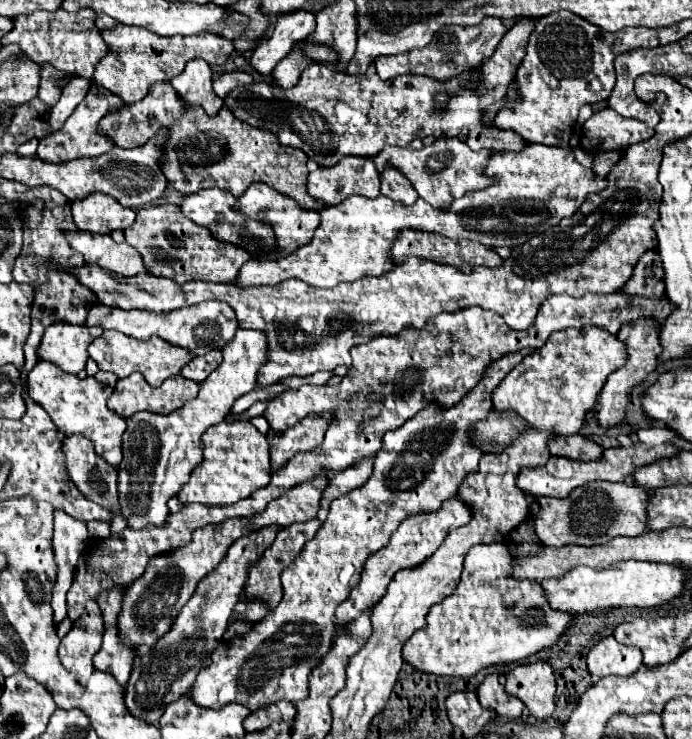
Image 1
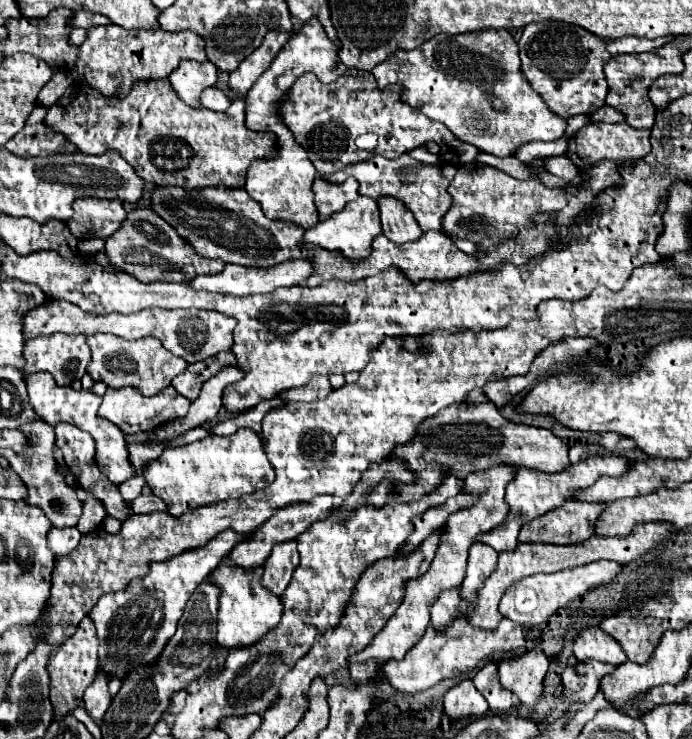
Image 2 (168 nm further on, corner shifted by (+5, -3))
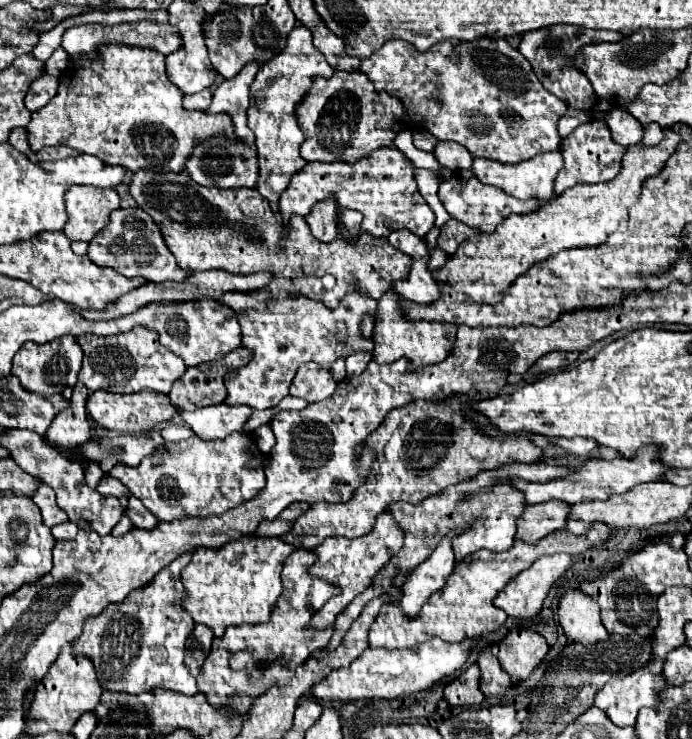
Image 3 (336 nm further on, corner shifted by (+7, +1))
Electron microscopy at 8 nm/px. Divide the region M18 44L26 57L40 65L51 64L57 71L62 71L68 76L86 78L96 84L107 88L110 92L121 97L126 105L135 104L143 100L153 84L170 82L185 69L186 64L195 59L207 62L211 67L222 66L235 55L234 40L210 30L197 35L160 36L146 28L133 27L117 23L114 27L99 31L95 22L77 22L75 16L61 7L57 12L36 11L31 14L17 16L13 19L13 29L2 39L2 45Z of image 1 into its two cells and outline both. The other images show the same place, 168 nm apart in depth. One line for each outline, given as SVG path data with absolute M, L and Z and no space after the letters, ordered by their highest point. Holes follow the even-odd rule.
M63 7L57 12L39 10L17 16L13 19L13 29L2 39L2 45L11 43L18 44L24 55L38 65L48 63L70 77L76 75L91 82L94 68L108 51L107 43L103 41L95 22L77 22L75 16L71 16Z
M117 23L114 27L101 31L101 37L107 43L108 51L106 56L102 56L101 61L94 68L93 82L117 94L126 105L143 100L153 84L170 82L174 76L178 76L183 72L186 64L191 60L201 59L207 62L209 66L217 67L224 65L235 55L234 40L228 40L224 36L216 34L213 30L197 35L160 36L146 28Z

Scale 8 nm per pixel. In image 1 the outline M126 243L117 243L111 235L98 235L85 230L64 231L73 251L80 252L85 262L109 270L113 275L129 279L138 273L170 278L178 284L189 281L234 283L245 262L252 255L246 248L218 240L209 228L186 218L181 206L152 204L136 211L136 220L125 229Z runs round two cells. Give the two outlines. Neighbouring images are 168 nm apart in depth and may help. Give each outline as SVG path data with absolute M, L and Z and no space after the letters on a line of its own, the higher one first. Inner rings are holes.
M152 204L136 211L136 220L125 229L126 244L141 254L148 273L170 278L178 284L189 281L234 283L245 262L252 255L246 248L218 240L209 228L186 218L181 206L175 204Z
M85 230L64 231L73 251L80 252L85 262L109 270L113 275L129 279L148 272L141 254L126 243L117 243L111 235L98 235Z

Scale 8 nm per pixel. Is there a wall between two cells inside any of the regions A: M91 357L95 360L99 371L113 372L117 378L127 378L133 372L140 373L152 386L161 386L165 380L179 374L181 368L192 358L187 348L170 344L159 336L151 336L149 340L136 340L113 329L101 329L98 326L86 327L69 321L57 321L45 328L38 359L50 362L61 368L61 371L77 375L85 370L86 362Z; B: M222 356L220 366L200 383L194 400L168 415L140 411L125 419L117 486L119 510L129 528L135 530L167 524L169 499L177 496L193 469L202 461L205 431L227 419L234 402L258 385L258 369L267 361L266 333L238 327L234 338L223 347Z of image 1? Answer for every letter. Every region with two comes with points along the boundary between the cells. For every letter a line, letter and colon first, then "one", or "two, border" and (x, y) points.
A: two, border (104, 329), (87, 347), (90, 356)
B: one

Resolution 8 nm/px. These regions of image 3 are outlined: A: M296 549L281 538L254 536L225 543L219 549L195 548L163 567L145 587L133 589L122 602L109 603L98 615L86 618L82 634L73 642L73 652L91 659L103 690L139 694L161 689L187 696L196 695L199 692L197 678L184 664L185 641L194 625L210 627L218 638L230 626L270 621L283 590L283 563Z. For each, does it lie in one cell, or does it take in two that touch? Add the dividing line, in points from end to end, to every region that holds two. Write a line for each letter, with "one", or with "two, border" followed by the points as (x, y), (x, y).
A: two, border (194, 550), (191, 558), (180, 572), (180, 579), (184, 589), (181, 603), (195, 623)

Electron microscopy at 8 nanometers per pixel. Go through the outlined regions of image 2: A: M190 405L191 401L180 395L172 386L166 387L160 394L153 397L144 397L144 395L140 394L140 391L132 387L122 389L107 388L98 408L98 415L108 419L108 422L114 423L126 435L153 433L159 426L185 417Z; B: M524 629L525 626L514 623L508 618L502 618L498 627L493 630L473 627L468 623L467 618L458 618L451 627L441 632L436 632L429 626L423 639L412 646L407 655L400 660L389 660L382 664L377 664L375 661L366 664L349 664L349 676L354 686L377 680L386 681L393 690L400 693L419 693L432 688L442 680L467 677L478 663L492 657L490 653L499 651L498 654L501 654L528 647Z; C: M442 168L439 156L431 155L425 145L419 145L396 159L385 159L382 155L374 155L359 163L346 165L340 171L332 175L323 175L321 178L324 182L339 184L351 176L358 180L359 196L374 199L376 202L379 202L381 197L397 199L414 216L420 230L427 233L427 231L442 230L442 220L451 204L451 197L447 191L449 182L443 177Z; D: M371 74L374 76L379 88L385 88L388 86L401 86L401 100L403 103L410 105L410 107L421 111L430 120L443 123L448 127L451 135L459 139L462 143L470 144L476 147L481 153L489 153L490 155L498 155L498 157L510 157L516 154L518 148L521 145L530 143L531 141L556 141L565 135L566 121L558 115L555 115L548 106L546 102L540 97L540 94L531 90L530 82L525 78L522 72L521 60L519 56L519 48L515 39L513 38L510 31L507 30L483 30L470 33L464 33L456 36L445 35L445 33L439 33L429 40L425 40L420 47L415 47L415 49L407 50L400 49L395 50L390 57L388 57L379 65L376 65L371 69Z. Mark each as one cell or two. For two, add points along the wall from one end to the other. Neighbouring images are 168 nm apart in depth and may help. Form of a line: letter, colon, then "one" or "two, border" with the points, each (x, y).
A: one
B: one
C: two, border (407, 153), (423, 163), (431, 165), (440, 163)
D: one

